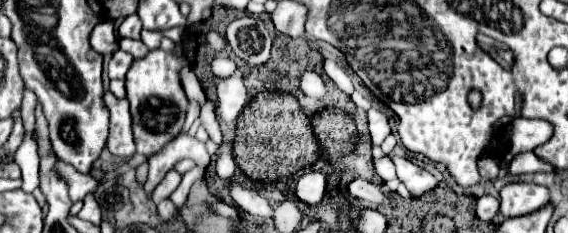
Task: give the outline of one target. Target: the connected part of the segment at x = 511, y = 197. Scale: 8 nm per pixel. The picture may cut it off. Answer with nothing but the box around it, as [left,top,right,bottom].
[501,183,551,217]

